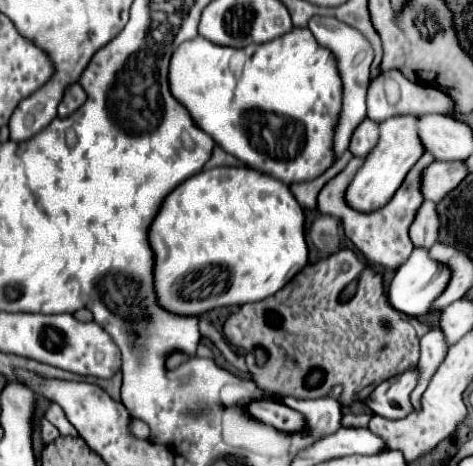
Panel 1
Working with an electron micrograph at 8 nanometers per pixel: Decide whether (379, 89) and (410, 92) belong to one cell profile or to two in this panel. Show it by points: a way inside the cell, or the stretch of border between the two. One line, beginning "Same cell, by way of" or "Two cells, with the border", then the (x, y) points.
Same cell, by way of (379, 86), (394, 75)

